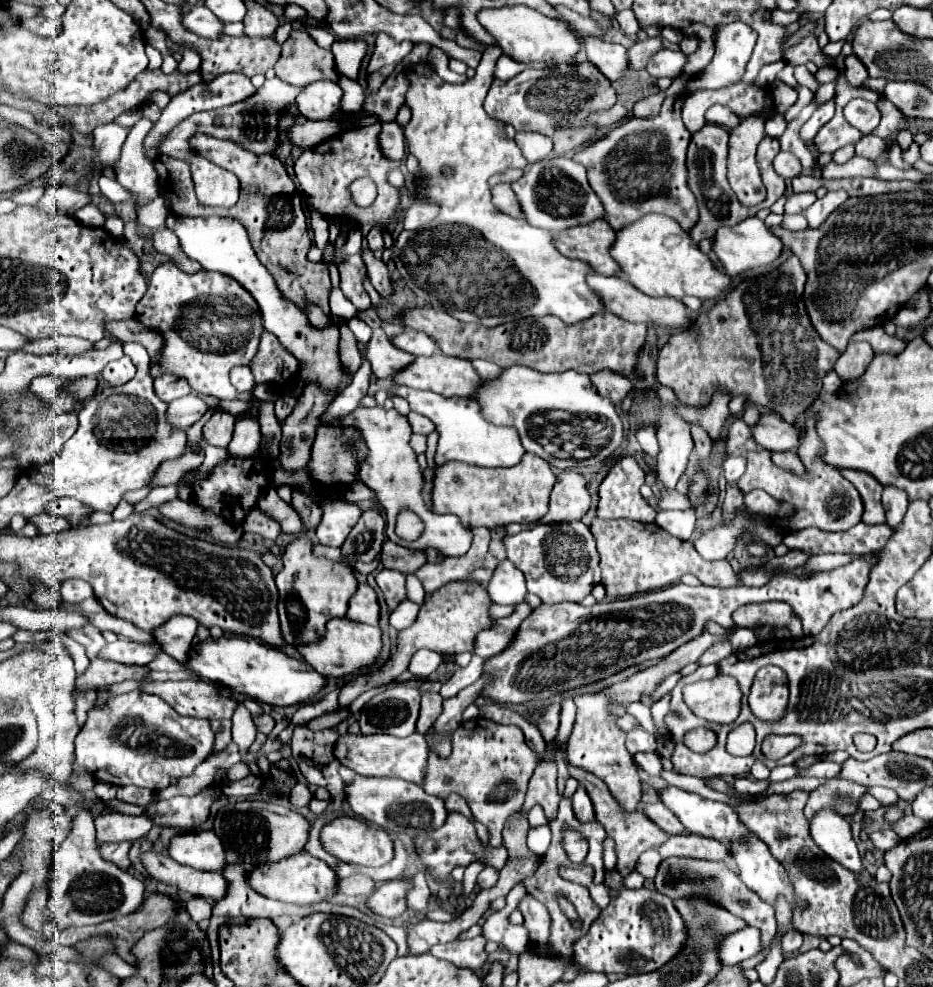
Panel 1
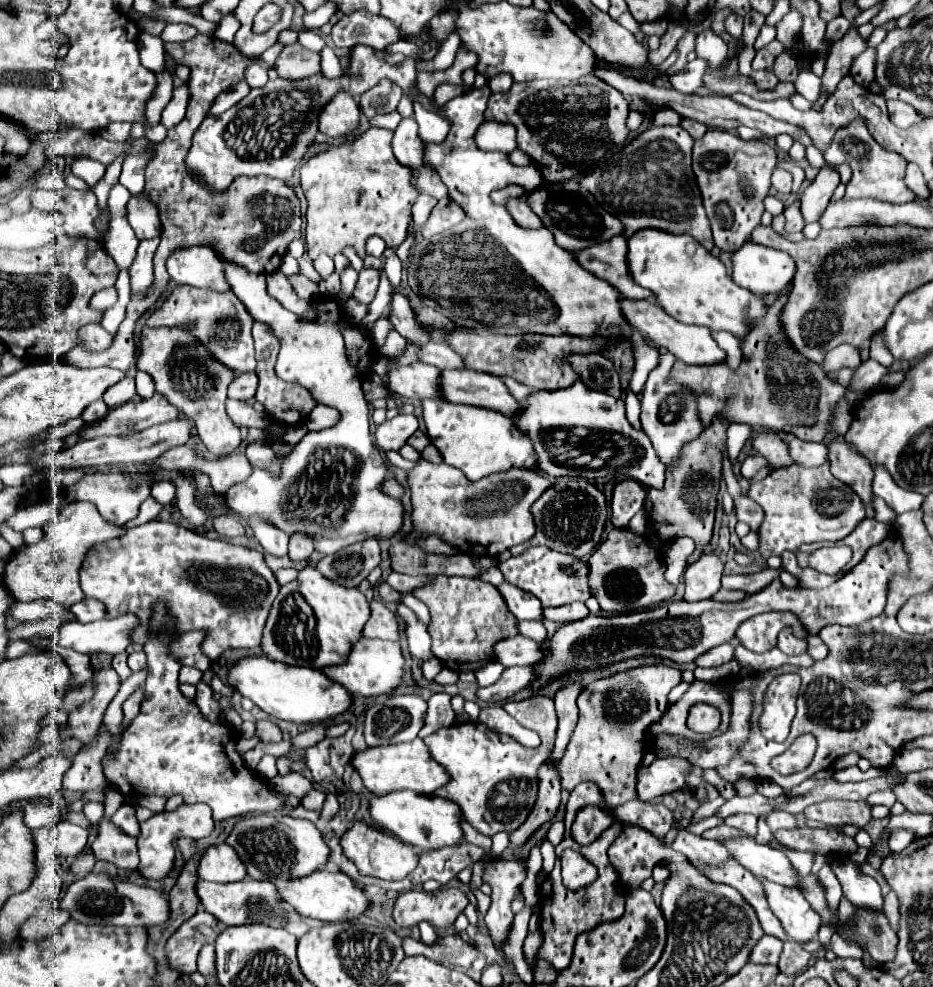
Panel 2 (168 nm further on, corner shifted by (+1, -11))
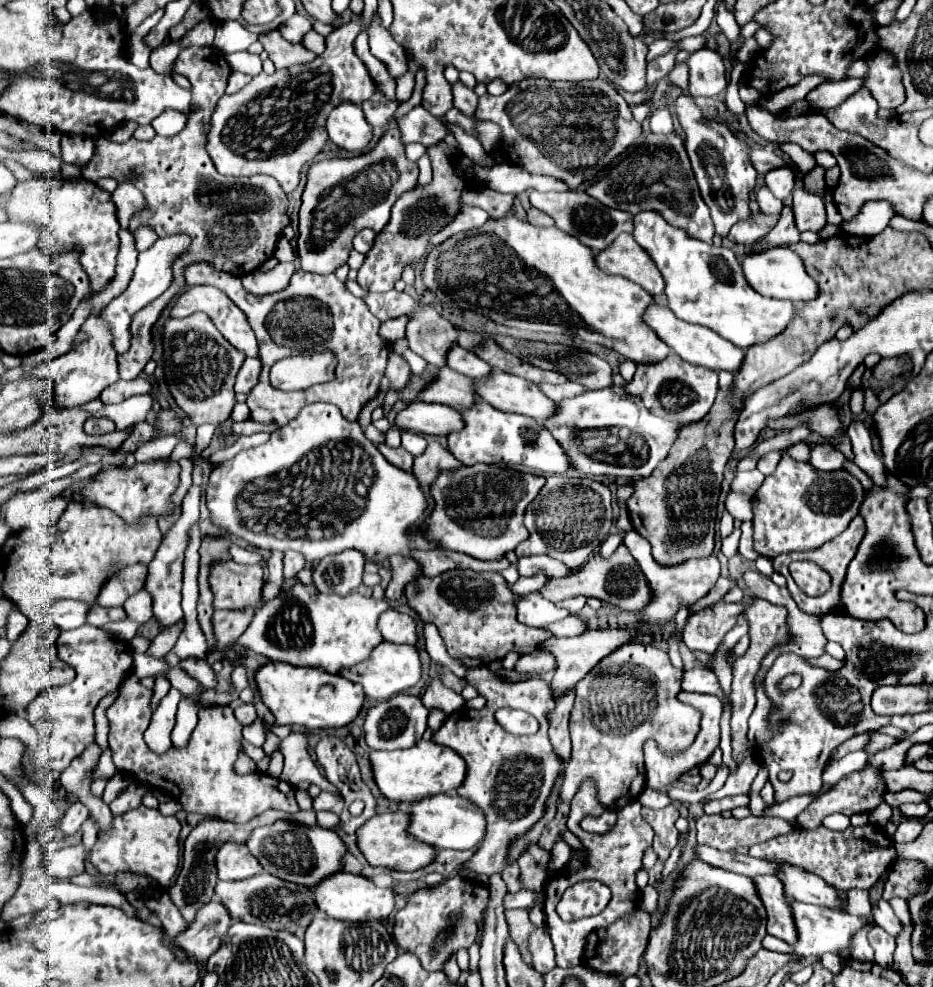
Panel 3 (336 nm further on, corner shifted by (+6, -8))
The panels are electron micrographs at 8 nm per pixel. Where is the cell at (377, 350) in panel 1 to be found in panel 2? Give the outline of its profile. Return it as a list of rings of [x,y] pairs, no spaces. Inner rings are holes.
[[[386,358],[386,364],[388,372],[384,376],[384,382],[392,394],[412,400],[440,400],[440,396],[436,396],[436,376],[440,376],[438,368],[432,368],[422,362],[402,366],[396,362],[396,358]]]

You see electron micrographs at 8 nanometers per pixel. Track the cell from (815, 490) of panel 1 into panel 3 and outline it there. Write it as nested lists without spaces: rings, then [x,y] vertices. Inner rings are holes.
[[[783,455],[777,471],[765,477],[753,497],[753,543],[755,551],[767,559],[781,553],[813,551],[847,529],[859,513],[865,491],[857,477],[845,471],[819,471],[813,465],[791,461]]]

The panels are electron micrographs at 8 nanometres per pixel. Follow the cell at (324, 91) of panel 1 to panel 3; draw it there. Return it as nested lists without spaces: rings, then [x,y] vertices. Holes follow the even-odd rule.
[[[341,103],[335,111],[331,111],[327,119],[327,133],[337,147],[353,153],[363,151],[373,137],[373,129],[363,119],[361,107],[351,103]]]

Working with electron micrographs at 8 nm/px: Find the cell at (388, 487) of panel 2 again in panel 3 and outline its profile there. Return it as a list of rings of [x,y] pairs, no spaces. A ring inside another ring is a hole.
[[[431,437],[425,453],[415,457],[413,473],[415,477],[419,477],[421,485],[429,485],[431,481],[439,477],[441,471],[451,471],[451,469],[461,469],[461,467],[463,463],[457,461],[451,453],[447,453],[447,449],[437,439]]]

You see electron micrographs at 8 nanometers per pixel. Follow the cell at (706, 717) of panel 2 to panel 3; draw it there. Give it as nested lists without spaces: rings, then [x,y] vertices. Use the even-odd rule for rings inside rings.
[[[639,643],[623,645],[615,653],[599,661],[599,665],[595,665],[595,669],[591,669],[591,673],[587,673],[587,677],[583,677],[583,681],[579,681],[579,685],[575,687],[577,697],[569,719],[573,747],[571,747],[571,759],[565,769],[563,785],[559,789],[559,799],[571,801],[579,791],[579,785],[585,779],[593,779],[597,785],[597,799],[607,809],[621,811],[625,805],[637,801],[645,789],[645,761],[643,761],[641,745],[647,739],[655,739],[659,749],[663,749],[663,753],[673,755],[685,751],[700,730],[701,713],[677,698],[681,693],[681,679],[683,679],[683,669],[675,669],[669,657],[661,649],[651,645],[639,645]]]

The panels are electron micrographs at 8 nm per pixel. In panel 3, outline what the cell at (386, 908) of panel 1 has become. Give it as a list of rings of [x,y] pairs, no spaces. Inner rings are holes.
[[[453,875],[439,885],[427,887],[417,891],[409,903],[395,913],[395,925],[393,925],[393,939],[399,945],[399,949],[417,955],[425,971],[443,971],[443,965],[449,955],[455,955],[459,949],[469,949],[477,941],[479,923],[483,919],[483,913],[487,909],[489,901],[489,889],[477,879],[463,879],[461,875]],[[453,911],[461,911],[463,919],[455,925],[447,945],[439,951],[439,955],[431,955],[431,943],[449,925],[449,915]]]

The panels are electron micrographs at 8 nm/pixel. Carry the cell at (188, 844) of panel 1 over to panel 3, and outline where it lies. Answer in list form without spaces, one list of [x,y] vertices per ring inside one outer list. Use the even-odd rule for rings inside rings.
[[[227,843],[217,853],[217,875],[223,881],[241,881],[261,873],[261,863],[249,853],[247,845]]]

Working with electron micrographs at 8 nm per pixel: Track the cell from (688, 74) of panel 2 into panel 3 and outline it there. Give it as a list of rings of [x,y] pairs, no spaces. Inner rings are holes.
[[[695,51],[687,65],[689,93],[693,97],[713,97],[725,89],[725,65],[717,51]]]

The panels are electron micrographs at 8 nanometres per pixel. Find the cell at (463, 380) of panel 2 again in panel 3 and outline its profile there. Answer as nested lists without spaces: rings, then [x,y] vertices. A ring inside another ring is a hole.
[[[493,373],[487,381],[475,379],[475,387],[483,401],[497,409],[527,415],[545,421],[557,413],[557,403],[551,401],[537,383],[509,373]]]

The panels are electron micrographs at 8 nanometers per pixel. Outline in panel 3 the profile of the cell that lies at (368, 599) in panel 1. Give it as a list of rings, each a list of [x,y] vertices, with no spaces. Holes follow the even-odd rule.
[[[387,609],[379,617],[379,631],[383,631],[383,639],[393,643],[417,643],[417,621],[401,611]]]

